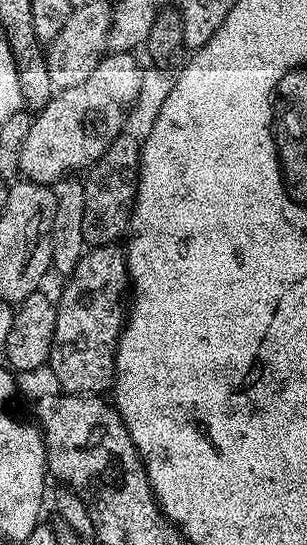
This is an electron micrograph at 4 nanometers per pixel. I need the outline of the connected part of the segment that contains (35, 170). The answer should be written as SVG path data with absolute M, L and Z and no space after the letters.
M129 52L106 53L87 80L74 87L58 89L48 104L36 111L31 132L27 132L27 140L23 140L23 152L19 152L19 171L28 181L53 186L68 175L65 174L68 170L84 171L99 161L112 142L123 134L125 117L141 94L141 66L133 57Z

